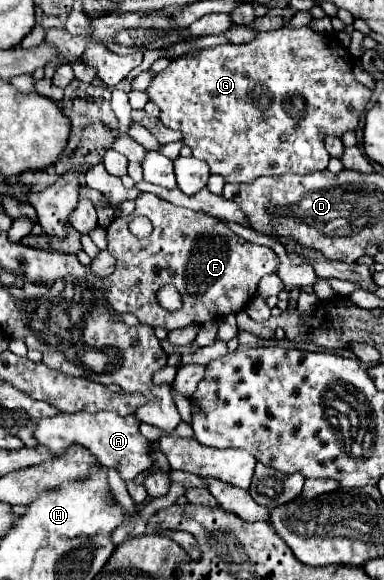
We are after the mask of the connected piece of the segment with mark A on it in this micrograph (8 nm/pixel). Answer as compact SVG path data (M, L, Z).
M77 411L77 413L57 413L53 417L43 419L37 425L35 431L35 441L37 445L47 447L53 455L61 455L69 445L77 443L89 449L103 467L115 467L121 471L121 477L125 481L135 479L139 473L147 471L151 465L149 459L149 441L139 435L139 419L135 415L115 415L113 411L99 411L99 413L87 413L87 411Z

